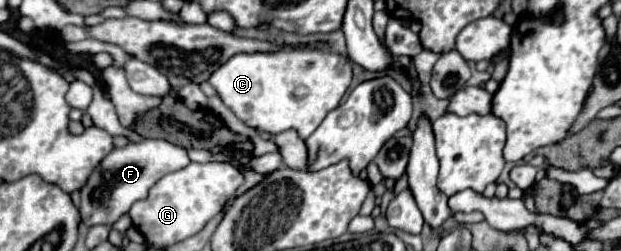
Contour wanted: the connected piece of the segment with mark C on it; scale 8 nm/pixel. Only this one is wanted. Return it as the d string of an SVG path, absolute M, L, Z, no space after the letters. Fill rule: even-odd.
M282 49L276 53L238 53L230 57L222 67L218 67L208 83L216 89L218 97L226 107L234 111L234 115L252 129L268 131L272 135L296 129L302 139L306 139L326 117L328 111L336 109L352 83L352 63L348 57L342 57L324 49Z

